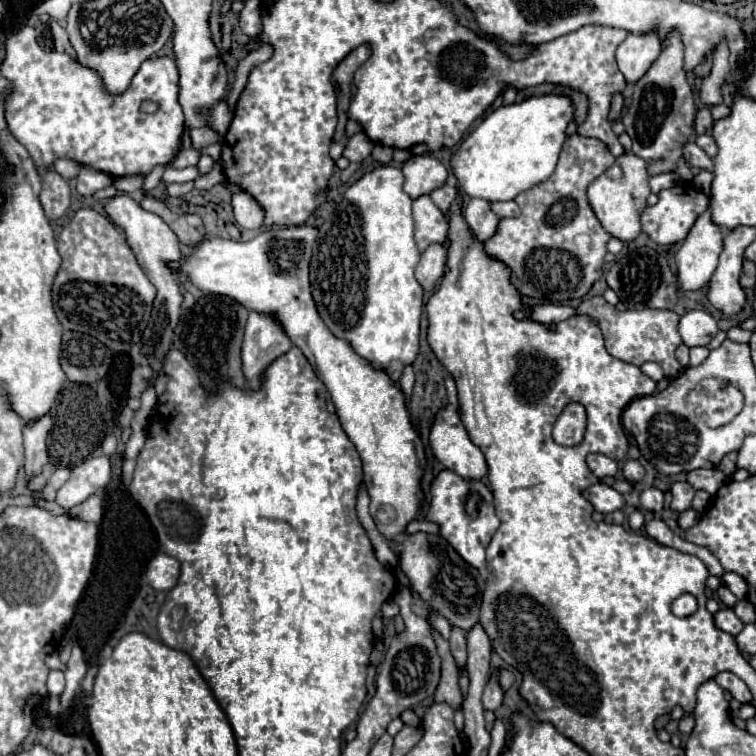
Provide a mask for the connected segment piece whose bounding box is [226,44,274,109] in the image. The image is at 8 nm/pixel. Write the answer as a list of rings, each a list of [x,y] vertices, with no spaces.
[[[264,44],[264,46],[260,46],[258,50],[252,50],[252,52],[238,64],[238,68],[236,68],[236,80],[234,80],[234,86],[232,86],[232,94],[230,94],[230,98],[226,100],[230,109],[235,108],[237,100],[240,94],[242,94],[246,82],[248,82],[250,72],[252,72],[258,64],[266,62],[272,54],[274,54],[274,48],[272,48],[270,44]]]

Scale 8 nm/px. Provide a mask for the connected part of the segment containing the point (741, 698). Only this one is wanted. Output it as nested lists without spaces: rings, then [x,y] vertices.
[[[718,674],[716,678],[716,684],[724,690],[728,690],[732,694],[732,698],[736,698],[738,702],[742,704],[748,704],[752,702],[752,694],[748,690],[748,686],[744,684],[744,680],[740,680],[736,674]]]

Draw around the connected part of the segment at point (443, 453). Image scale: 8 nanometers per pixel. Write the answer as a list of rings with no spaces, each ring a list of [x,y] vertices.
[[[450,376],[446,378],[446,384],[448,384],[448,380],[450,380],[450,386],[448,386],[448,398],[450,398],[450,402],[448,402],[448,406],[446,406],[444,410],[438,412],[436,422],[434,422],[432,430],[430,430],[430,446],[432,446],[432,452],[434,452],[434,456],[436,456],[448,470],[452,470],[454,474],[458,474],[458,476],[464,478],[466,482],[482,480],[482,478],[488,474],[486,458],[484,458],[482,450],[470,440],[470,436],[468,436],[468,432],[466,432],[466,428],[464,428],[464,424],[462,424],[462,420],[460,420],[460,416],[458,416],[458,412],[456,412],[456,408],[458,408],[456,386],[452,384],[454,380],[452,380]]]

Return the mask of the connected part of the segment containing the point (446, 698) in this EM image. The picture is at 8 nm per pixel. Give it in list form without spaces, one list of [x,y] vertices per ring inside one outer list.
[[[434,630],[434,638],[436,638],[436,644],[438,644],[438,654],[442,658],[442,678],[440,678],[434,700],[446,702],[452,708],[460,708],[462,706],[462,694],[460,694],[460,688],[458,688],[458,670],[456,670],[454,658],[450,654],[448,642],[436,630]]]

